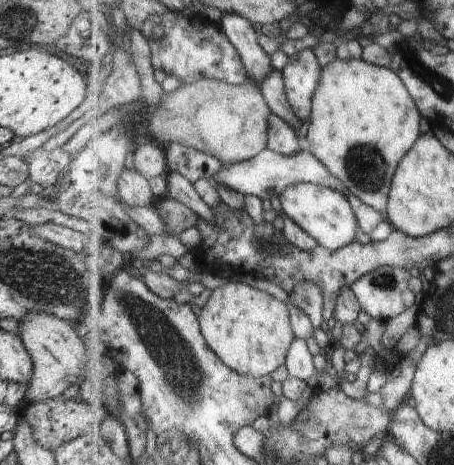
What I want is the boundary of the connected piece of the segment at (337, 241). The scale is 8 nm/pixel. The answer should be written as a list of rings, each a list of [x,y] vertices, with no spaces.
[[[302,182],[290,185],[284,191],[284,195],[280,196],[280,200],[283,213],[300,222],[300,225],[314,235],[321,245],[339,250],[358,239],[358,231],[361,229],[360,219],[356,215],[352,201],[344,195],[343,191],[336,191],[314,182]]]

